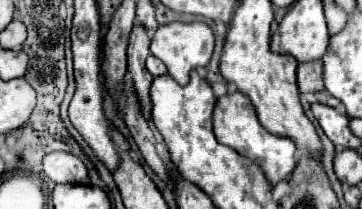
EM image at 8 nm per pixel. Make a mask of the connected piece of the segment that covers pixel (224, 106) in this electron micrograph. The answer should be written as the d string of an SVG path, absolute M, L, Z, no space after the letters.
M235 91L231 95L223 95L217 99L217 105L213 111L213 125L215 125L213 129L215 129L217 141L227 145L227 147L233 147L239 155L243 155L243 157L251 159L255 165L259 165L271 185L285 181L293 173L293 167L297 165L295 143L289 137L279 137L279 135L269 133L259 123L249 99L243 97L239 91Z

